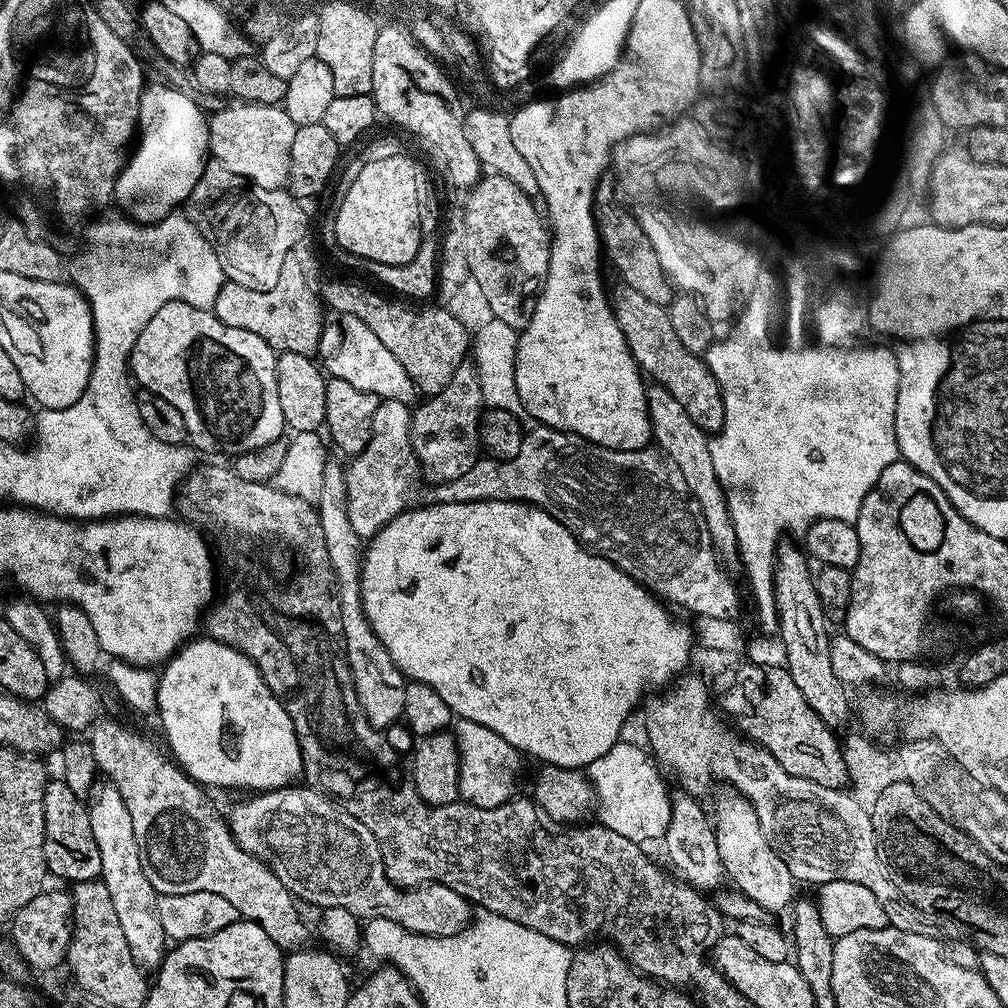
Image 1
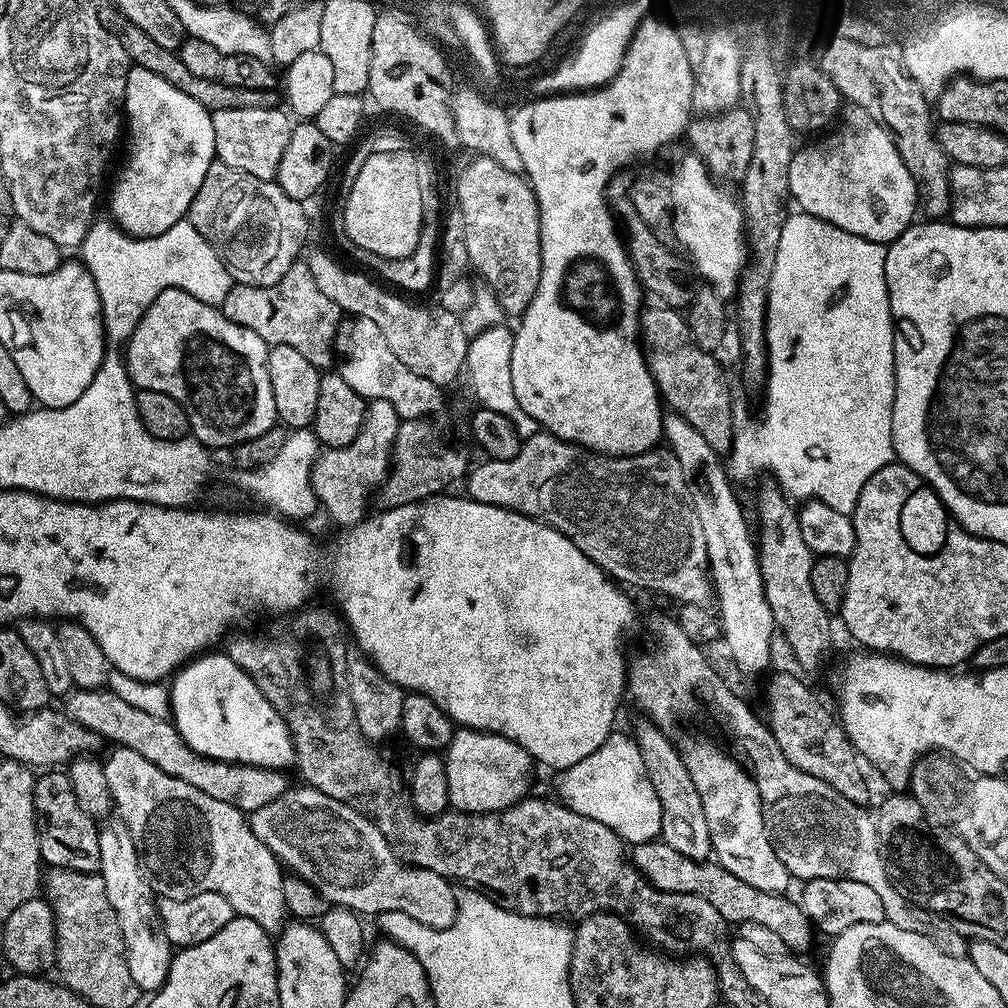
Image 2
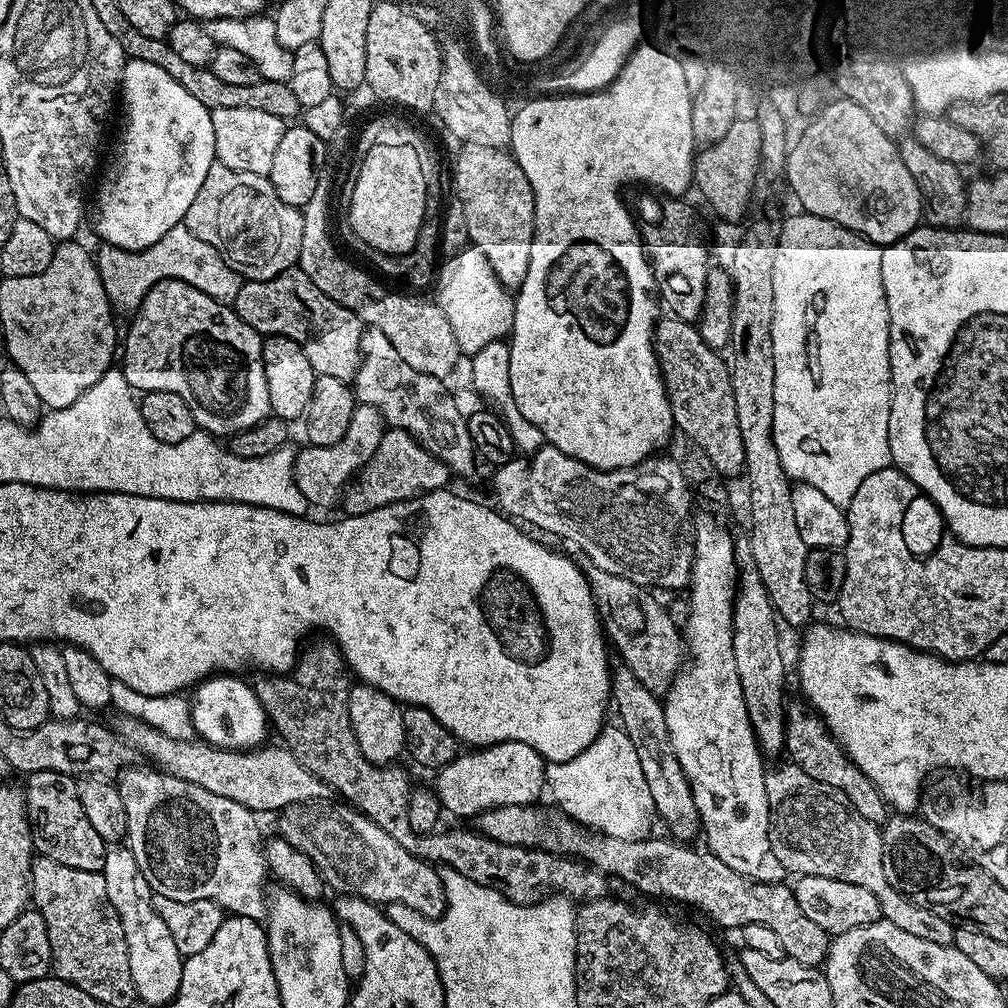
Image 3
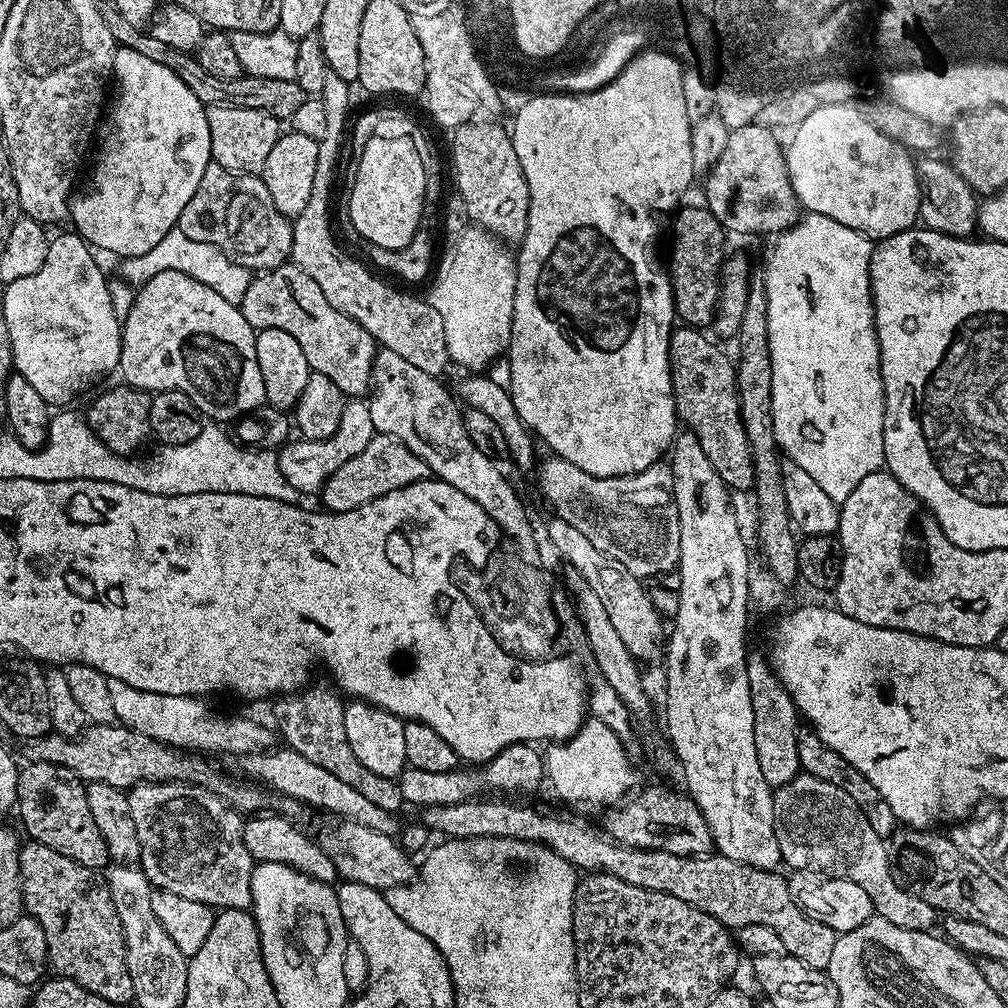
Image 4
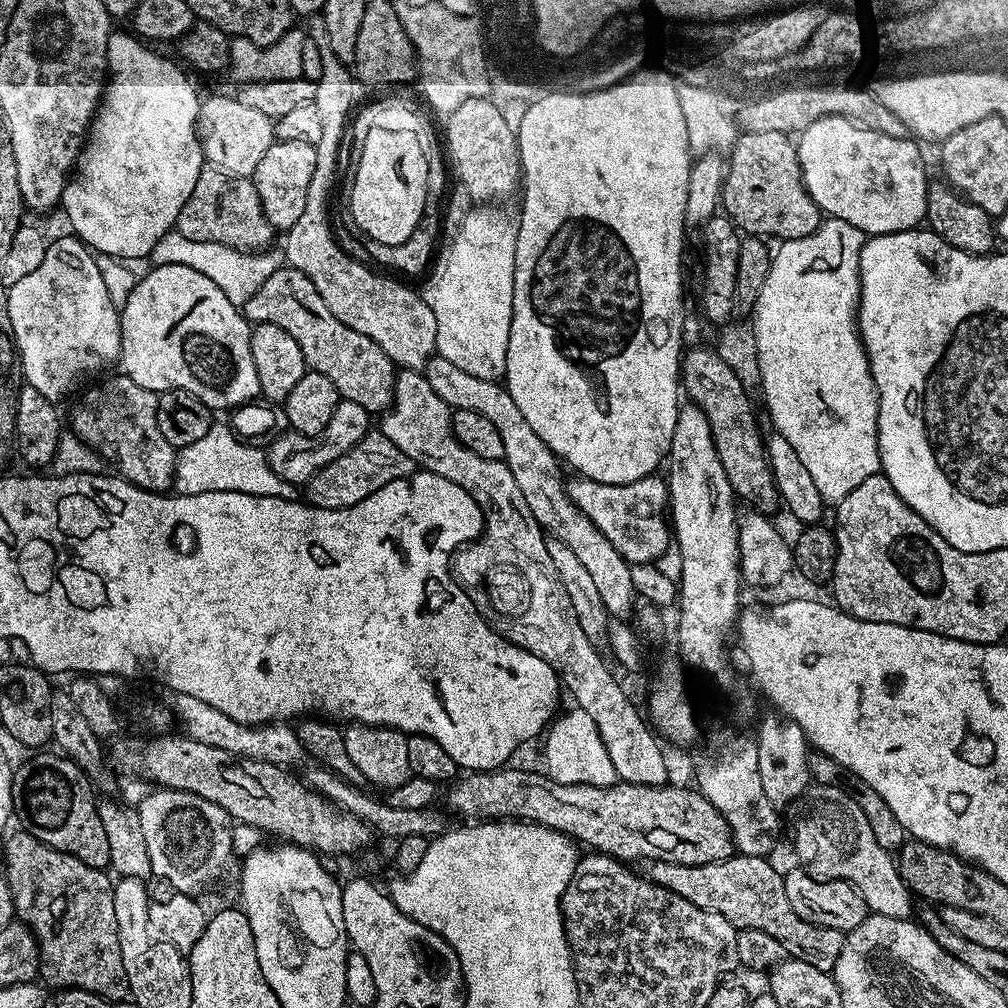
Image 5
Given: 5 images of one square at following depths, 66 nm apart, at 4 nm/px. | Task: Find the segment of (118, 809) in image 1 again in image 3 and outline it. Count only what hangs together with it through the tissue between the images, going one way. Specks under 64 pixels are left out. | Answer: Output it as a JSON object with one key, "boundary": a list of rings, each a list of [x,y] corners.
{"boundary":[[[127,846],[109,847],[103,873],[110,906],[116,908],[122,930],[126,934],[130,978],[134,978],[136,995],[148,1004],[167,1006],[180,989],[185,957],[180,955],[178,946],[174,946],[174,938],[170,938],[166,922],[162,922],[162,918],[156,913],[152,904],[152,887],[146,882],[142,870],[138,870],[138,862],[134,862],[134,854]]]}

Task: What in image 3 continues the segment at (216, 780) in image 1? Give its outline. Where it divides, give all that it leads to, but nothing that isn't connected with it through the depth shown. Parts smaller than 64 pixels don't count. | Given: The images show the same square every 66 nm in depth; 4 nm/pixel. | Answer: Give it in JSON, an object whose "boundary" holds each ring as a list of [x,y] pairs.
{"boundary":[[[213,674],[195,685],[190,696],[192,727],[195,735],[215,748],[247,750],[261,747],[270,736],[270,721],[258,702],[251,683],[236,674]]]}

